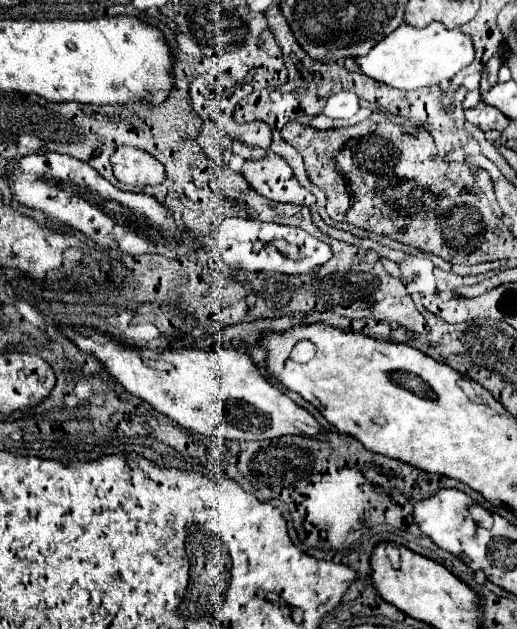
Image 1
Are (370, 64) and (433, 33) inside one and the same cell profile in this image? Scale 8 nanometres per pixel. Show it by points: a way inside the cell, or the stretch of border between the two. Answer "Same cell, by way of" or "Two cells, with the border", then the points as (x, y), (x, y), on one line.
Same cell, by way of (403, 58)

